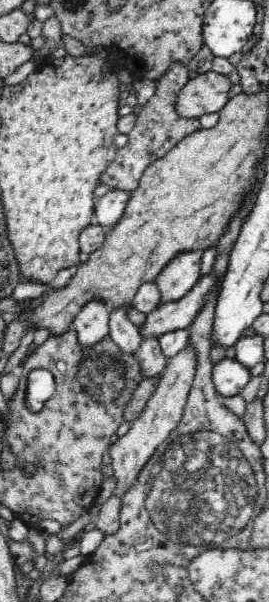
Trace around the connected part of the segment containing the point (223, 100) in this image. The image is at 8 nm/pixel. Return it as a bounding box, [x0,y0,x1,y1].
[176,70,233,119]

